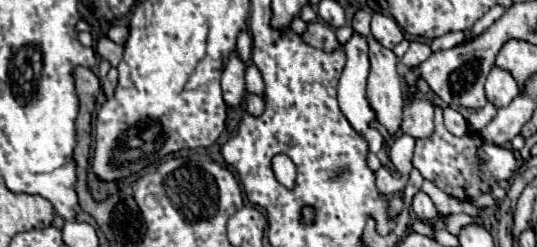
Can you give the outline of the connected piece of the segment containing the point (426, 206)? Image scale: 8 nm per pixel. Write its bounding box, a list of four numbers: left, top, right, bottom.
[412,191,438,223]

